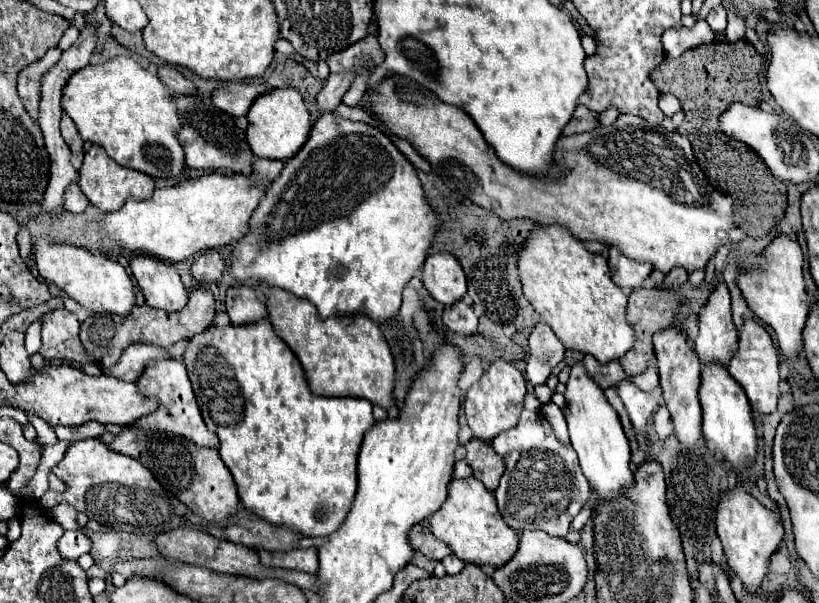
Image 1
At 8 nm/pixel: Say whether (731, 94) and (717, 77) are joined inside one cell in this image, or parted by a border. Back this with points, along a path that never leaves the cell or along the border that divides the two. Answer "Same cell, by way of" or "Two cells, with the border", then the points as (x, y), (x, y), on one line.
Same cell, by way of (719, 91)

